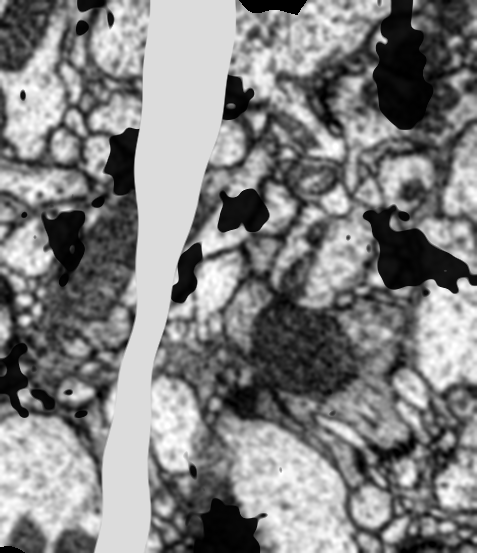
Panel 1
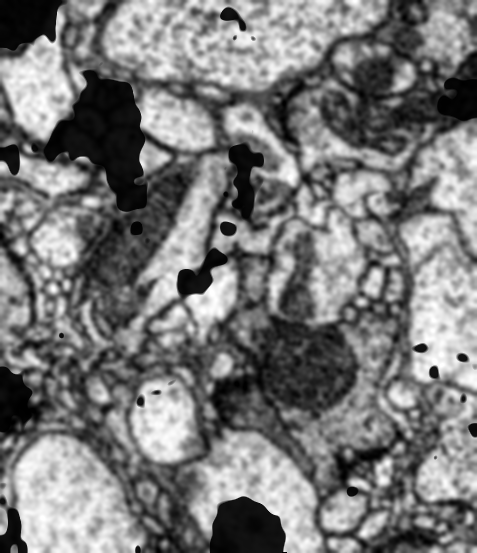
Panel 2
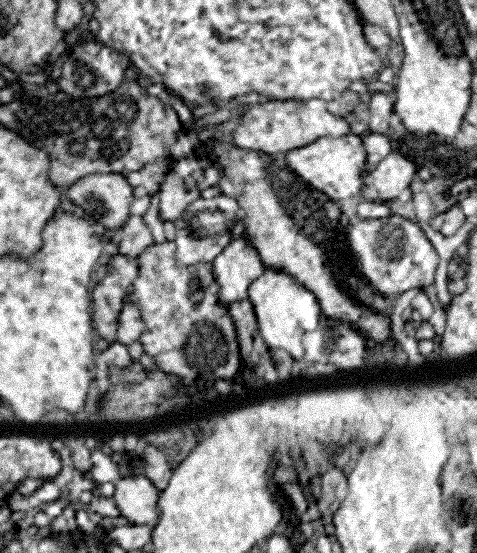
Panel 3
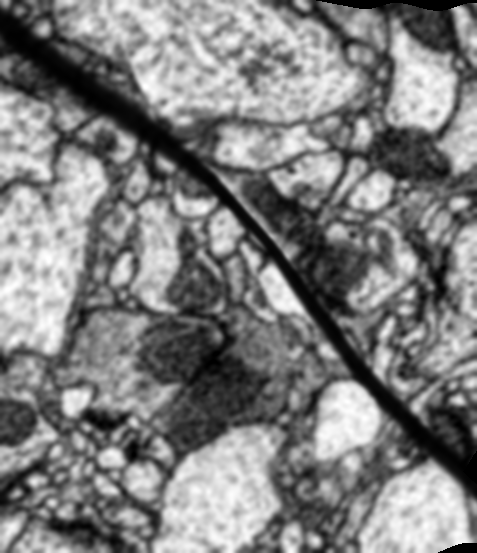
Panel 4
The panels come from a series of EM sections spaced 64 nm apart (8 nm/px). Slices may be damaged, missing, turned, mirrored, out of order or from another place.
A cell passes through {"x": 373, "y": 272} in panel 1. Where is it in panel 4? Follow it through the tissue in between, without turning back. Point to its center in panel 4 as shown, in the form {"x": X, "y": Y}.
{"x": 122, "y": 269}

